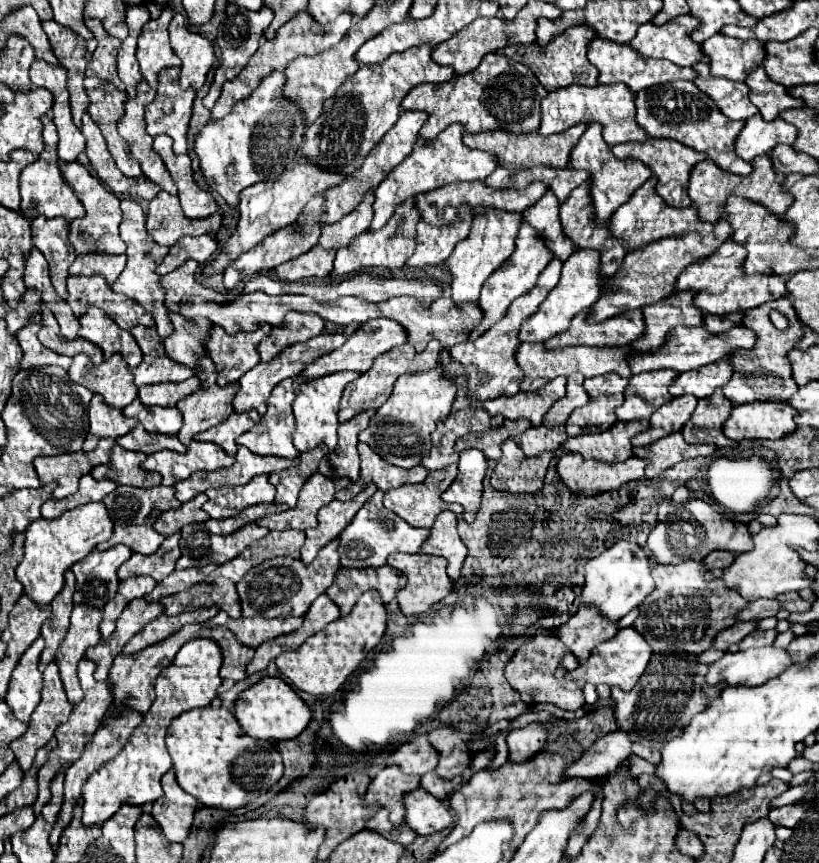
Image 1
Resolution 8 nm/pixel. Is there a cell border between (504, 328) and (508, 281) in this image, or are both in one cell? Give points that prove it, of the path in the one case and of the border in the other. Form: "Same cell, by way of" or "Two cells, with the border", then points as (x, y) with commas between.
Two cells, with the border (479, 338), (487, 329), (491, 329), (501, 319), (507, 312), (509, 305), (517, 297), (531, 291), (536, 284)

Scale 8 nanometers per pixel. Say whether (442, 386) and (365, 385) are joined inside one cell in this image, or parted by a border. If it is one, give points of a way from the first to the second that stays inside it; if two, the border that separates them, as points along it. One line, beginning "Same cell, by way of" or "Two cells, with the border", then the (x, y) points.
Two cells, with the border (376, 410), (391, 396), (394, 384), (398, 378), (401, 378), (401, 375), (432, 371), (438, 365)

